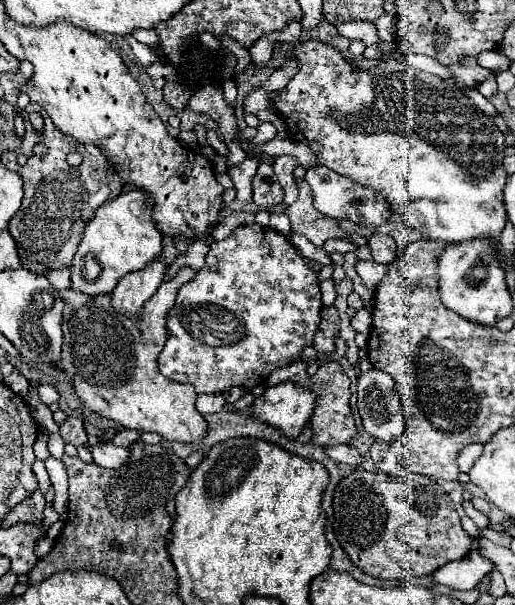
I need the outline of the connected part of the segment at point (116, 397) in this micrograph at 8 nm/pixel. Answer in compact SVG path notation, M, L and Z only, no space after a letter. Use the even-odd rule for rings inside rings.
M182 267L178 275L166 283L162 283L156 291L156 295L148 301L148 307L144 307L144 319L136 323L136 319L128 319L114 311L110 305L110 295L98 295L90 297L80 291L60 291L60 295L66 299L64 309L64 343L62 343L62 359L58 363L60 369L72 375L72 383L76 389L76 395L84 401L88 409L94 413L116 421L124 429L136 429L136 431L156 431L166 441L180 441L180 443L192 443L196 439L204 439L208 435L208 423L204 417L196 411L196 389L188 383L174 383L160 375L158 369L158 353L162 351L166 339L168 339L168 309L174 305L178 289L188 283L196 271L192 267Z

